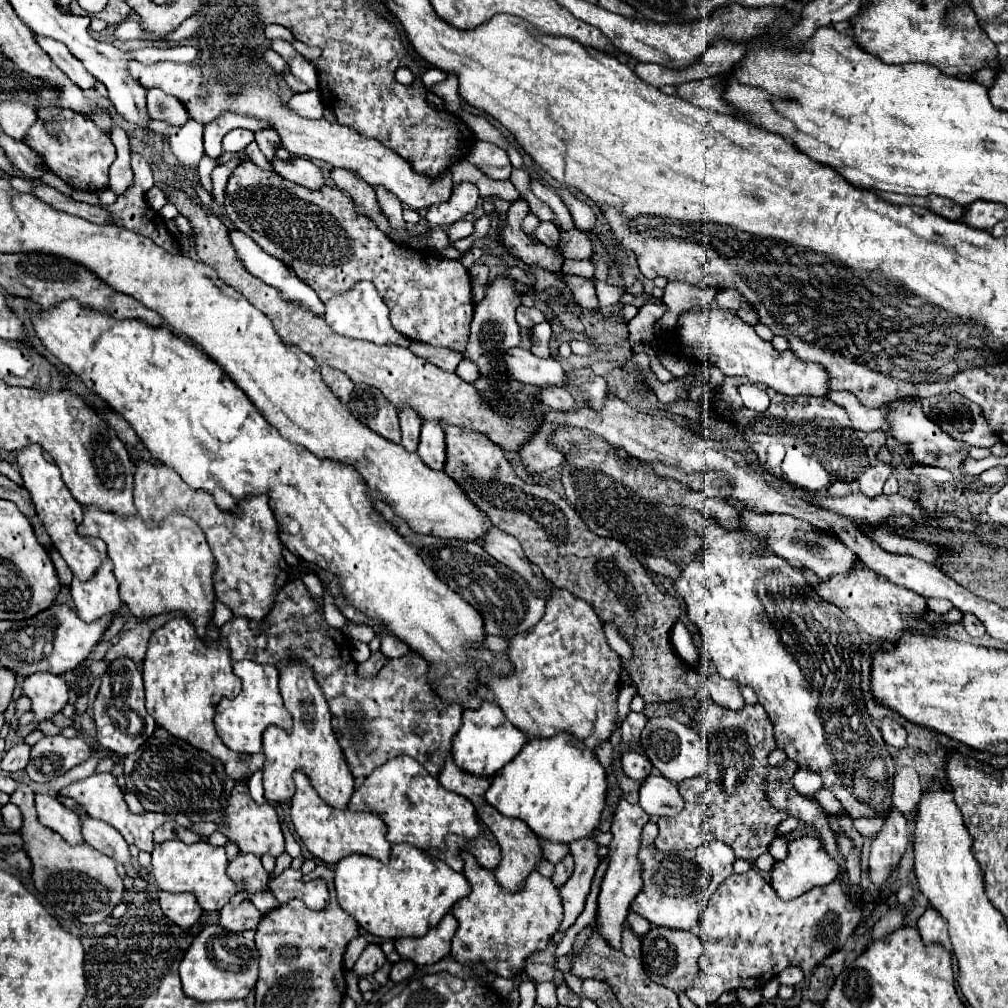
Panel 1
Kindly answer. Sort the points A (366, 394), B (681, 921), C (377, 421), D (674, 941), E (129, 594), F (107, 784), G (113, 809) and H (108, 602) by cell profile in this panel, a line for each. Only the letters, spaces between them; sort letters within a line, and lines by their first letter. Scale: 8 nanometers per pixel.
A C
B
D
E
F G
H

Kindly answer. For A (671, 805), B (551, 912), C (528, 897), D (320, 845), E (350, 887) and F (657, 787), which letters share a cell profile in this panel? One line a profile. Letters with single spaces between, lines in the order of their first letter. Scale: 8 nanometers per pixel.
A F
B C
D
E

